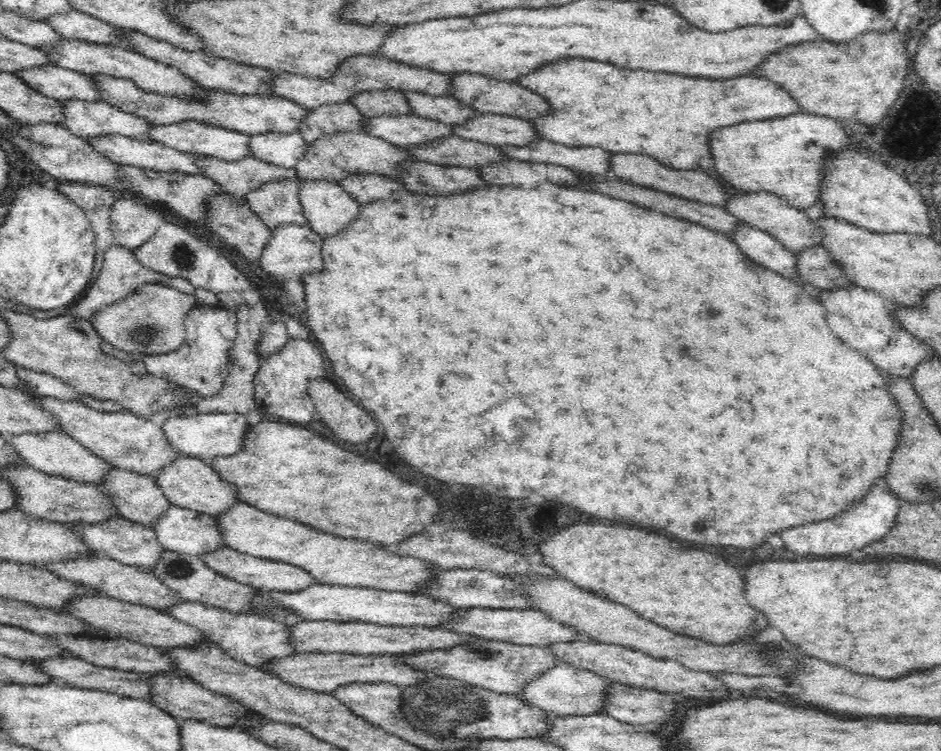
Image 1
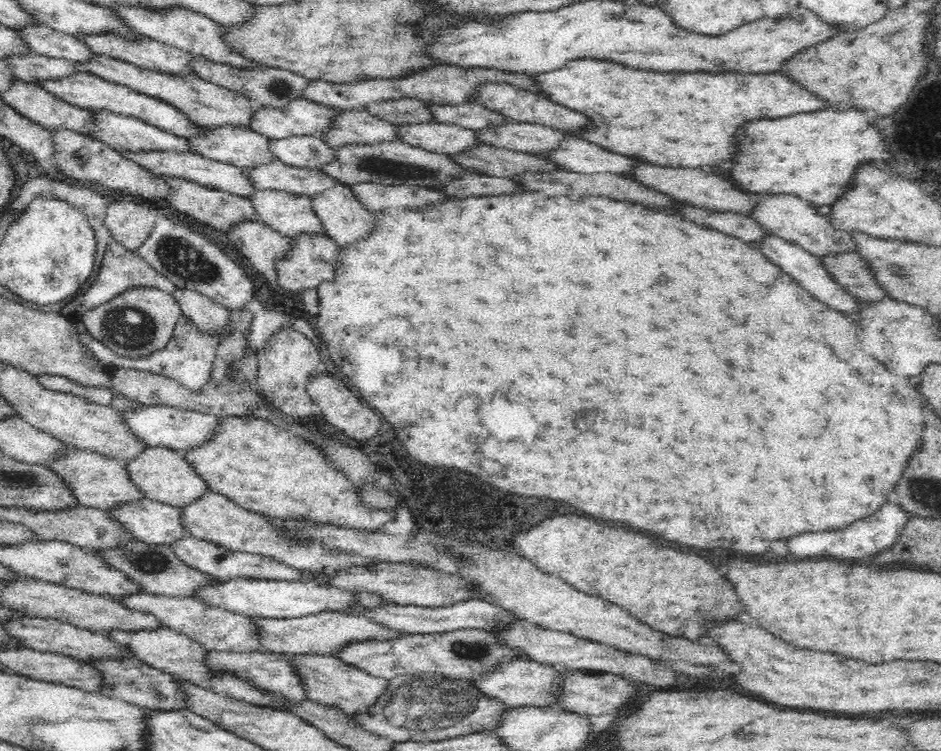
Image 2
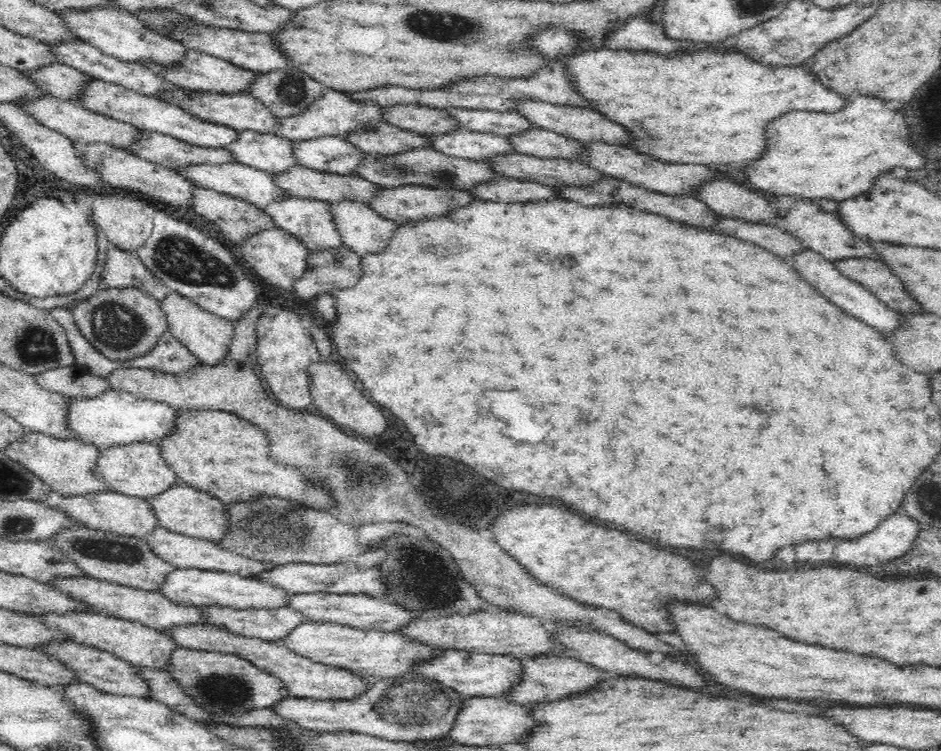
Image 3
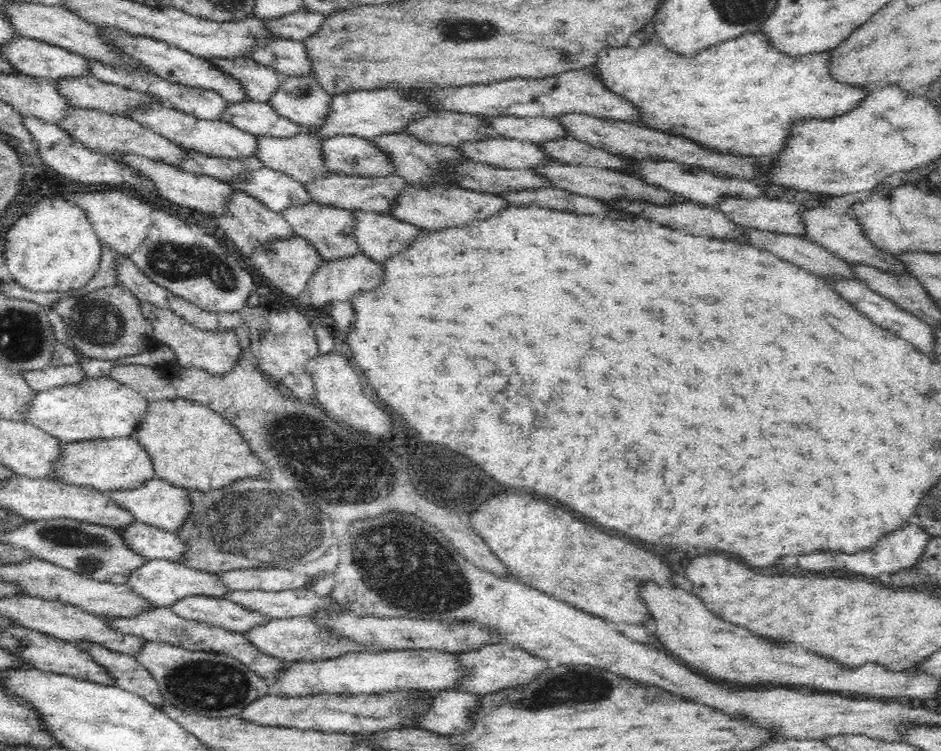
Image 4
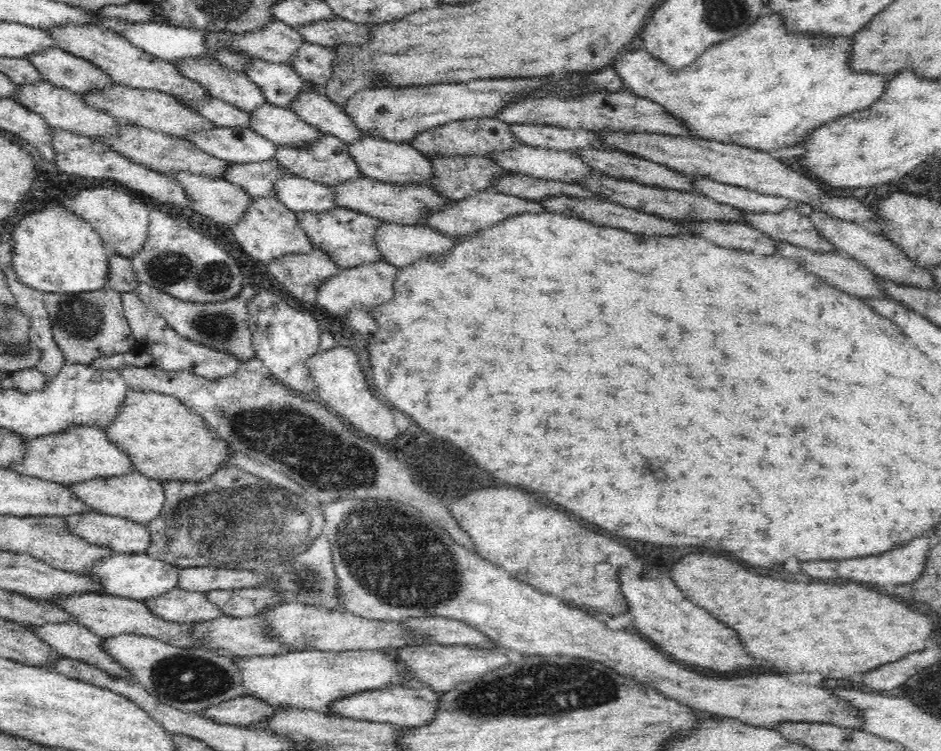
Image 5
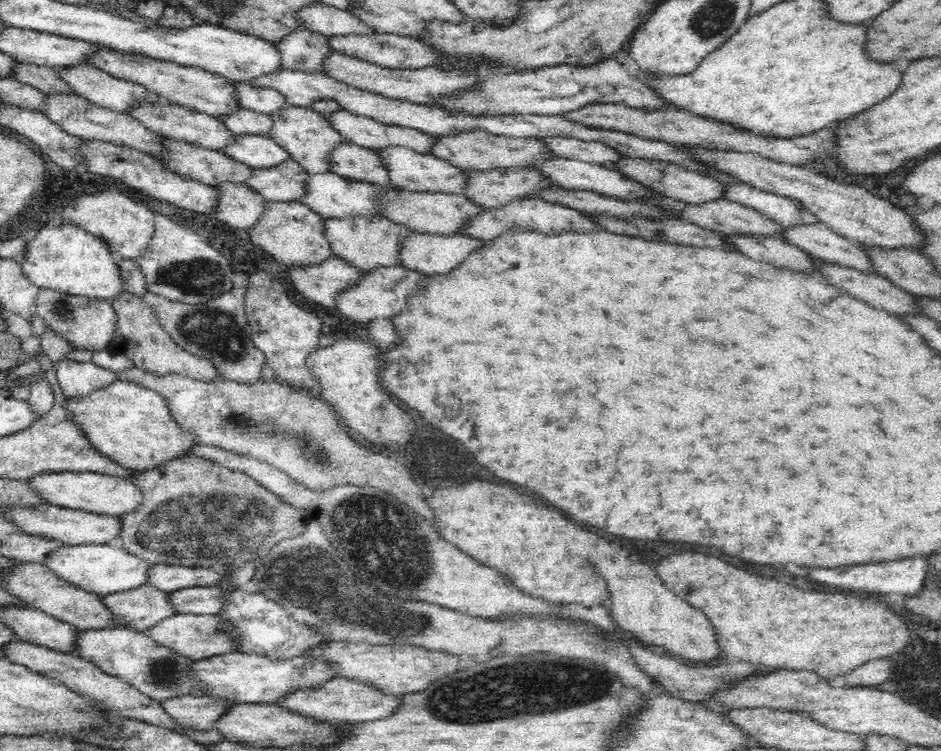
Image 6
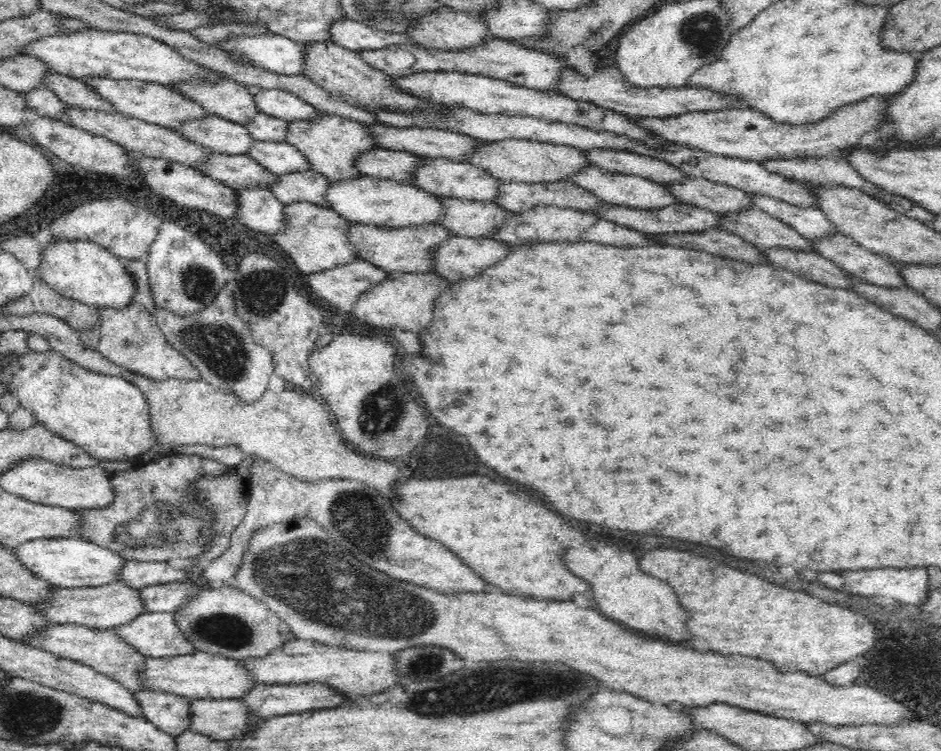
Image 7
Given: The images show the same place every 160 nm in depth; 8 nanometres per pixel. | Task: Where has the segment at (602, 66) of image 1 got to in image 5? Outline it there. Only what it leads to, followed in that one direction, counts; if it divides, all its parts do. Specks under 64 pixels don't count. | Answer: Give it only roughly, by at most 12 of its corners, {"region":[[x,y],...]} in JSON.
{"region":[[777,14],[676,70],[610,65],[692,136],[767,153],[869,107],[851,39]]}

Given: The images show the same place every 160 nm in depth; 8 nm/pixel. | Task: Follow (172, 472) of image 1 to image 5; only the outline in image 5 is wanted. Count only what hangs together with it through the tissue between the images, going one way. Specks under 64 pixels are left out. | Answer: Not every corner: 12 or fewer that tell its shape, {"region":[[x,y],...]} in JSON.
{"region":[[107,432],[32,438],[8,469],[67,486],[137,472]]}

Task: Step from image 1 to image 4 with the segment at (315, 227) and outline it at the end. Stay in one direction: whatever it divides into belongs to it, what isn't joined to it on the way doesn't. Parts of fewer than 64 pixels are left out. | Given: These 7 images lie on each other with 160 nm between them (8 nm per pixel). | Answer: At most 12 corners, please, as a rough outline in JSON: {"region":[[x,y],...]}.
{"region":[[353,211],[360,252],[377,263],[422,229],[388,213]]}

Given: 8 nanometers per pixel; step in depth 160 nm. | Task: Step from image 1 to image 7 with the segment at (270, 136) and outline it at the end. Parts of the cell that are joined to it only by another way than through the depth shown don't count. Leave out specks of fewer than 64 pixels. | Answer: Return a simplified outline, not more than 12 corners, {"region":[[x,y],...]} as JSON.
{"region":[[417,160],[412,186],[438,197],[492,201],[498,179],[464,161]]}

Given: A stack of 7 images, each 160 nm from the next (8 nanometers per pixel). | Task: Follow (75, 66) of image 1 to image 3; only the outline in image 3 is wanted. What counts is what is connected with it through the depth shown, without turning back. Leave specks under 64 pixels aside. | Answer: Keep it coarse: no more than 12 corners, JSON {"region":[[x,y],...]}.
{"region":[[160,89],[201,121],[275,134],[277,117],[250,93]]}

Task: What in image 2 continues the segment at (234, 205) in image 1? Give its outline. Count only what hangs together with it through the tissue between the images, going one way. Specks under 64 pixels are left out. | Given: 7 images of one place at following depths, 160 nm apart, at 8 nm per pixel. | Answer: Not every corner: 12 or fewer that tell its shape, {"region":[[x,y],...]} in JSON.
{"region":[[260,220],[226,234],[254,270],[277,284],[275,262],[289,247]]}

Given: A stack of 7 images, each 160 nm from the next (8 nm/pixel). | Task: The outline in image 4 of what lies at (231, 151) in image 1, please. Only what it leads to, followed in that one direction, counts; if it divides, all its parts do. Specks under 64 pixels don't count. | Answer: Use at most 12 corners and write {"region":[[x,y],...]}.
{"region":[[255,136],[265,168],[304,184],[328,175],[324,138]]}

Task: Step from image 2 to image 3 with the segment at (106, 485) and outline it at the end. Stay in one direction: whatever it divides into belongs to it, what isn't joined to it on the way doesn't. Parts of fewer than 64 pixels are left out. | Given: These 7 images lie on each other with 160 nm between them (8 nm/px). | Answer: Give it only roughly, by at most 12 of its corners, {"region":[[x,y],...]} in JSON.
{"region":[[41,433],[4,451],[56,493],[108,492],[103,448]]}

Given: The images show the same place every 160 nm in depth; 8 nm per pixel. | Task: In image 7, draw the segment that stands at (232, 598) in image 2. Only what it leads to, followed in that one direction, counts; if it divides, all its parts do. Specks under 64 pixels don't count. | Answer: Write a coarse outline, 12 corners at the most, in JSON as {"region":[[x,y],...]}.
{"region":[[44,538],[15,549],[61,588],[111,585],[127,559],[84,538]]}

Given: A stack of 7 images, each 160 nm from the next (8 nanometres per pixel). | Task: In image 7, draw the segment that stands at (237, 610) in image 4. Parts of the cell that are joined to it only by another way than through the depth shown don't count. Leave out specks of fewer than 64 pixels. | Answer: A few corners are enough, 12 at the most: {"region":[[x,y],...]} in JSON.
{"region":[[120,582],[56,586],[34,605],[55,624],[120,628],[148,613],[140,589]]}

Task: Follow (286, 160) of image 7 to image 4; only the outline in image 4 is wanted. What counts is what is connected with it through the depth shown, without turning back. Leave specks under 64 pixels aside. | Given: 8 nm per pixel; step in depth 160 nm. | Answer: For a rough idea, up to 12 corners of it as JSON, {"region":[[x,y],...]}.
{"region":[[163,103],[124,115],[183,148],[249,157],[253,134]]}

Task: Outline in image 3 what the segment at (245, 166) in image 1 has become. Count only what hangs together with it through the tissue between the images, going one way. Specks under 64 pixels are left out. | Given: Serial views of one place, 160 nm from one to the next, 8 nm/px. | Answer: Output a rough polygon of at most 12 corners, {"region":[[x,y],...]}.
{"region":[[300,166],[270,174],[288,197],[367,204],[380,186]]}

